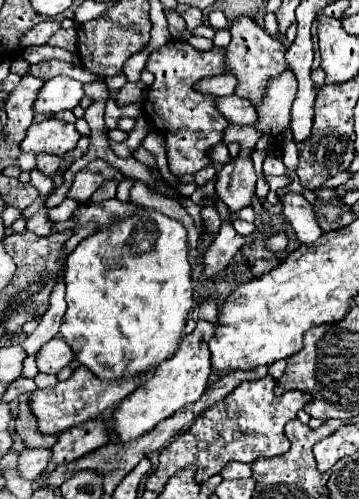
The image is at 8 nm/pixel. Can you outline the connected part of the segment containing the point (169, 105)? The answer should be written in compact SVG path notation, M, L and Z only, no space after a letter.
M170 40L162 48L154 50L146 62L146 68L156 76L156 80L148 88L144 114L148 114L154 128L164 134L168 166L174 176L196 174L198 170L210 166L210 150L224 142L224 130L230 126L230 120L218 110L218 96L202 94L194 88L200 80L226 74L224 50L226 48L214 46L208 52L200 52L186 40Z

